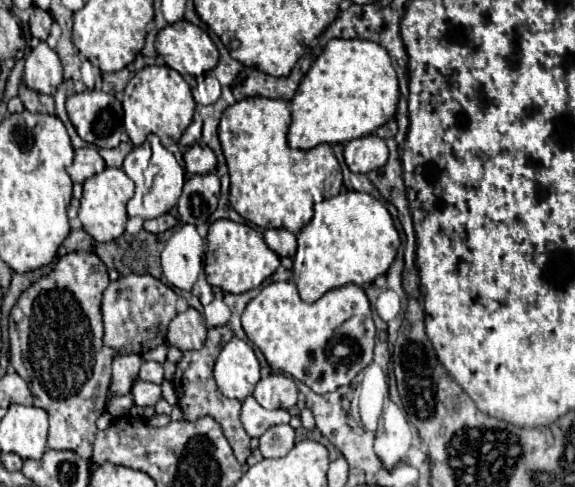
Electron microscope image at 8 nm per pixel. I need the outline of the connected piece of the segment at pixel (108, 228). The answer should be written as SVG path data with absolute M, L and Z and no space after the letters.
M104 168L104 172L88 178L84 182L84 194L80 198L80 210L78 218L82 222L82 228L96 240L96 242L108 242L116 240L116 236L122 236L126 228L126 202L134 196L134 182L126 176L120 168Z

